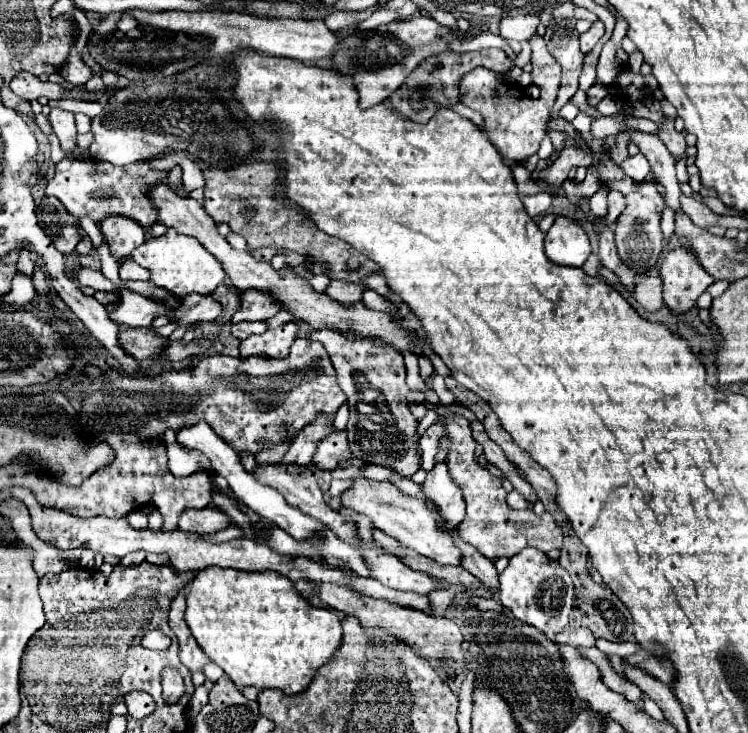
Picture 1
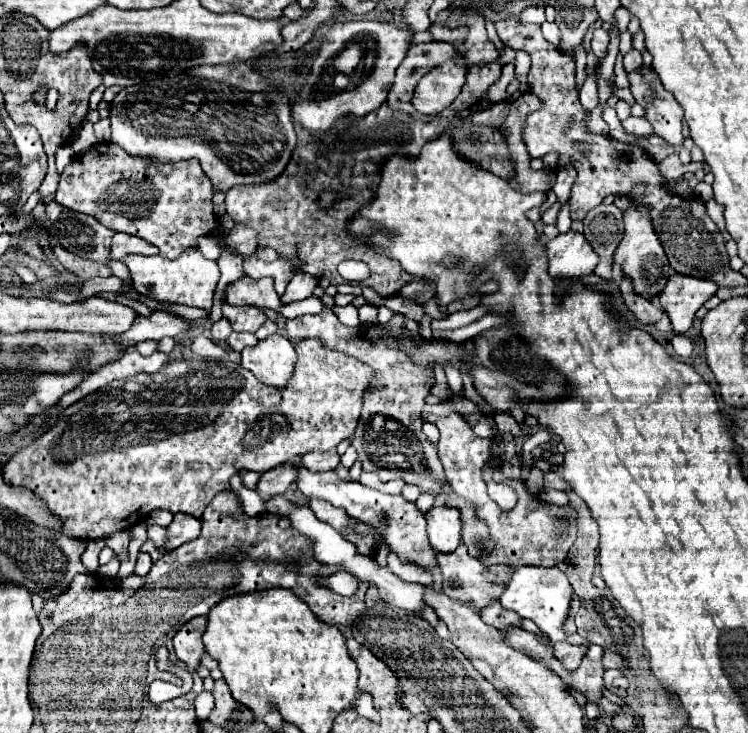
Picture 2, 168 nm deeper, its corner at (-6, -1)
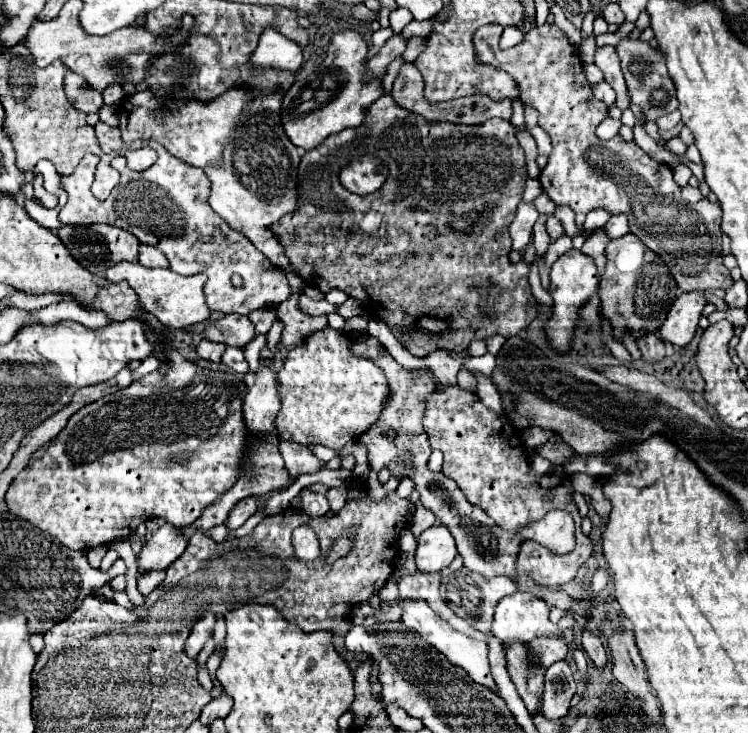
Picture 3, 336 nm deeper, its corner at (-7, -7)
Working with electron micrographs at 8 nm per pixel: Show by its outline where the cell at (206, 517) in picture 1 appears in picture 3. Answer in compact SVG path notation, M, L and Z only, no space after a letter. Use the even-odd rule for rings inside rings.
M170 523L162 525L152 537L144 543L138 555L138 573L144 575L148 571L164 571L168 569L186 549L188 539L178 533L178 529Z

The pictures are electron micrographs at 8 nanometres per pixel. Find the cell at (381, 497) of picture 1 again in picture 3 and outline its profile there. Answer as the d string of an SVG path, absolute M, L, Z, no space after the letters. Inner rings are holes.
M460 569L460 571L452 573L440 585L440 593L442 593L442 599L446 601L446 605L450 605L452 611L456 615L460 615L462 619L466 619L472 627L476 627L478 631L488 633L488 635L490 635L490 625L492 625L492 617L494 617L496 603L500 601L500 597L512 595L514 591L516 591L514 581L510 581L506 577L486 579L486 577L482 577L482 575L474 573L474 571L468 571L468 569L464 569L464 571ZM484 595L486 595L486 599L484 599Z

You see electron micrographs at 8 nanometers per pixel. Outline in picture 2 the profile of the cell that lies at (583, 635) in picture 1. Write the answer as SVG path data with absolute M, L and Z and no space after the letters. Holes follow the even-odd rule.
M559 641L553 647L557 651L555 655L563 661L567 669L575 669L577 663L581 663L581 657L587 653L587 645L571 645L569 641Z

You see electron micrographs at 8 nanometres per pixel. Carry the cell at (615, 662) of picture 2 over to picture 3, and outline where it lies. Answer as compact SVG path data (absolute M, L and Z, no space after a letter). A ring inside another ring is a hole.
M582 631L582 649L586 651L586 655L594 661L594 665L598 667L598 669L602 669L602 667L606 667L606 661L608 661L608 655L606 655L606 649L604 649L604 645L602 645L602 639L598 637L598 635L594 635L594 633L590 633L590 631Z

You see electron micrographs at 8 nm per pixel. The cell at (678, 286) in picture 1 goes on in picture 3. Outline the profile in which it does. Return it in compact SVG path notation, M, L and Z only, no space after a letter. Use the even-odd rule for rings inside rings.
M682 293L674 301L664 325L660 327L662 341L678 347L686 347L698 329L698 321L702 317L704 305L706 301L702 293Z

